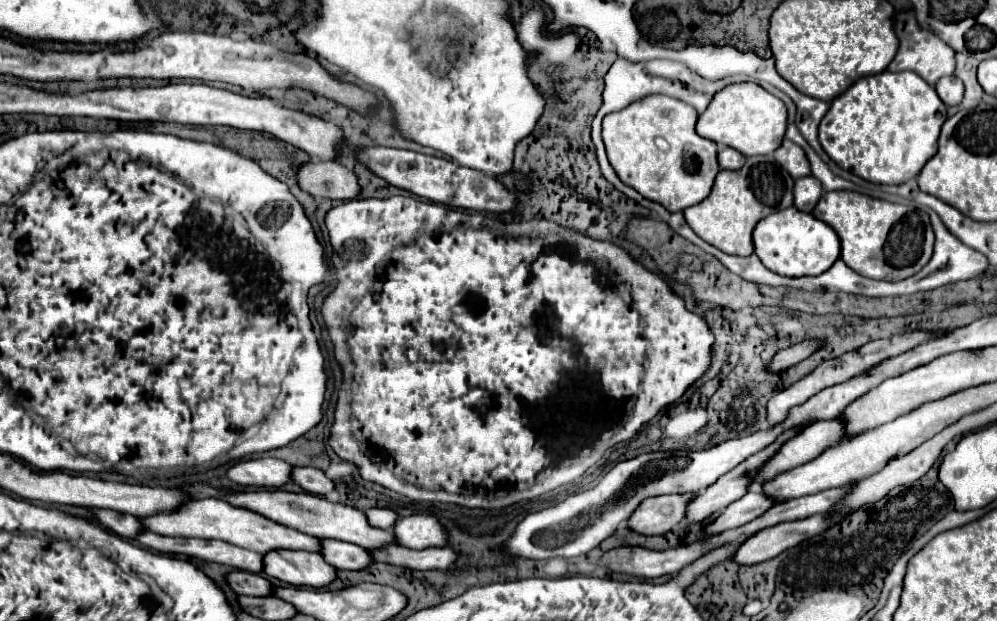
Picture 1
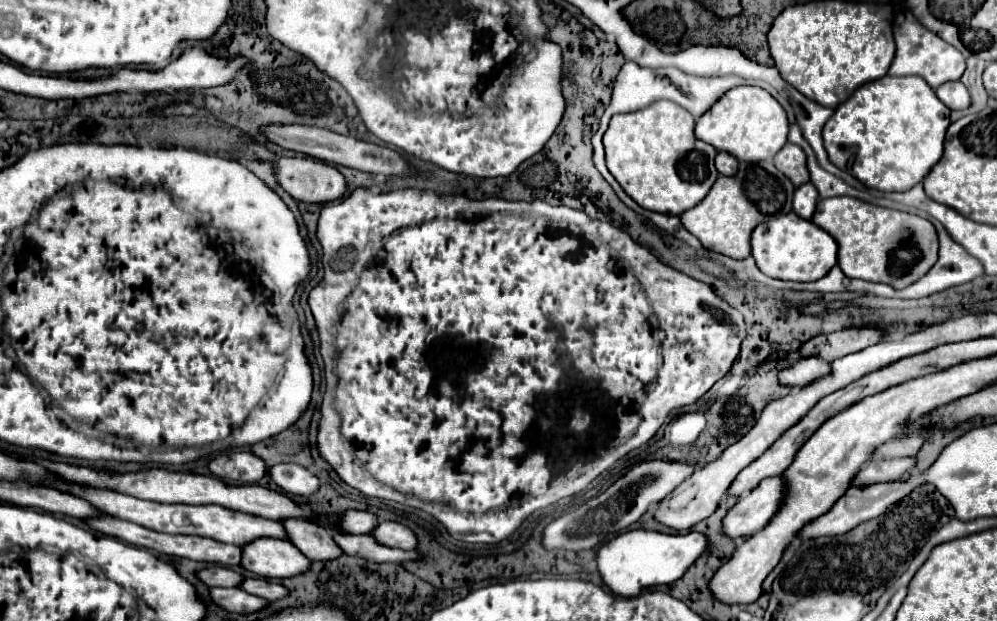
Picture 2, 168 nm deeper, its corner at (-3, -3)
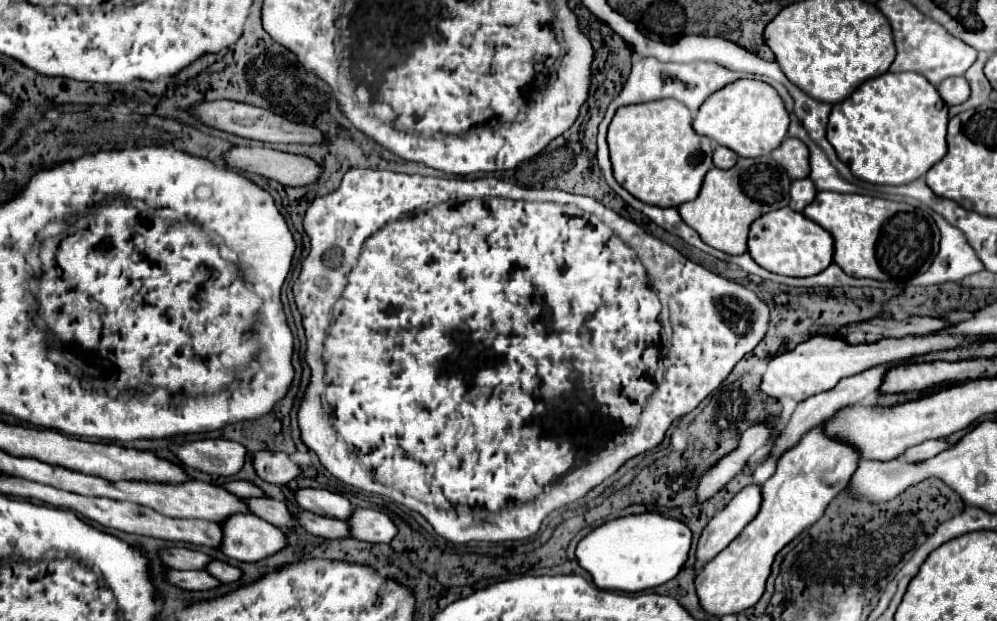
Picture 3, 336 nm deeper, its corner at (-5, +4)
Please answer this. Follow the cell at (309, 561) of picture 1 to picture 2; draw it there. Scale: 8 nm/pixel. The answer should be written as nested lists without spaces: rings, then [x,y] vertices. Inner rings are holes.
[[[255,539],[241,547],[241,565],[261,577],[293,577],[309,569],[309,559],[283,539]]]

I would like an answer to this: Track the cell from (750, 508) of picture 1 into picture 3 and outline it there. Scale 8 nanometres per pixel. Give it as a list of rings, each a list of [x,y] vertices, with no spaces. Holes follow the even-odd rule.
[[[647,512],[605,522],[589,532],[577,546],[579,564],[593,576],[593,582],[603,590],[643,592],[673,580],[687,562],[691,550],[691,530],[673,518]]]

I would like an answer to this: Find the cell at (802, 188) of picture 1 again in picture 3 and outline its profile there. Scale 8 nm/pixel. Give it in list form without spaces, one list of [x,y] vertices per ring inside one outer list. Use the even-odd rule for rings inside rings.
[[[803,178],[803,180],[793,180],[791,184],[791,202],[789,208],[803,212],[805,206],[809,206],[817,196],[817,188],[813,184],[811,178]]]

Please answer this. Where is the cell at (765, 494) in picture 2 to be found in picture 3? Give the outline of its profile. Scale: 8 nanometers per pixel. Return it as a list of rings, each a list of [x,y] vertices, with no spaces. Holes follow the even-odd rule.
[[[749,484],[709,520],[697,544],[695,568],[701,568],[705,562],[713,560],[723,548],[729,546],[733,538],[741,534],[741,530],[757,516],[761,508],[761,498],[761,486]]]

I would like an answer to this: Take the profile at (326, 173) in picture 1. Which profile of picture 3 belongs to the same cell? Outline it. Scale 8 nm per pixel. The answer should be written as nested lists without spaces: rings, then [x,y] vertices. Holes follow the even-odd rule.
[[[231,148],[225,160],[229,168],[255,172],[291,188],[311,186],[323,174],[323,166],[315,160],[271,148]]]

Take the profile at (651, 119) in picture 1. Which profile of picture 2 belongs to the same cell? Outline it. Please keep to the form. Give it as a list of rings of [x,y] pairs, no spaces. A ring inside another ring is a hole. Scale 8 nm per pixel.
[[[657,101],[649,107],[637,111],[637,113],[625,113],[625,115],[613,115],[609,129],[603,135],[605,155],[607,155],[607,167],[613,173],[613,177],[621,183],[623,191],[635,199],[639,207],[645,207],[655,213],[681,215],[683,211],[695,207],[711,189],[715,179],[719,177],[713,159],[717,155],[715,147],[699,141],[693,135],[695,119],[679,107],[673,101]]]

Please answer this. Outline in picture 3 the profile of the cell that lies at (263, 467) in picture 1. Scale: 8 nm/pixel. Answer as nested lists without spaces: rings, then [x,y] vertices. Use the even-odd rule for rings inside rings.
[[[195,440],[177,446],[175,454],[189,468],[215,472],[217,476],[233,476],[243,468],[249,452],[233,440]]]

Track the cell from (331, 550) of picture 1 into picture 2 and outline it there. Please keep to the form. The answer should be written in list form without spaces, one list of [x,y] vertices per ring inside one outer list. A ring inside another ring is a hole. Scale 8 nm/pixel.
[[[281,519],[279,523],[285,527],[287,539],[309,559],[327,561],[341,555],[341,549],[333,543],[331,531],[323,525],[305,519]]]

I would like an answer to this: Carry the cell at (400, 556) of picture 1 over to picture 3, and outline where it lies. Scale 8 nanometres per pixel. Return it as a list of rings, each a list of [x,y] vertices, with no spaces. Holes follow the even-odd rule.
[[[297,510],[297,522],[307,532],[311,532],[315,536],[321,536],[321,538],[339,540],[339,538],[349,538],[351,536],[351,528],[347,528],[347,522],[333,520],[333,518],[323,518],[323,516],[317,516],[317,514],[307,512],[307,510]]]

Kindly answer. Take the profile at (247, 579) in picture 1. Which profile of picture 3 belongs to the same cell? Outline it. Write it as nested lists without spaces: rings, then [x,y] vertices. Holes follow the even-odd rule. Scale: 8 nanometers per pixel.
[[[189,548],[163,550],[161,558],[169,568],[175,568],[175,570],[205,570],[207,564],[213,560],[211,556]]]

